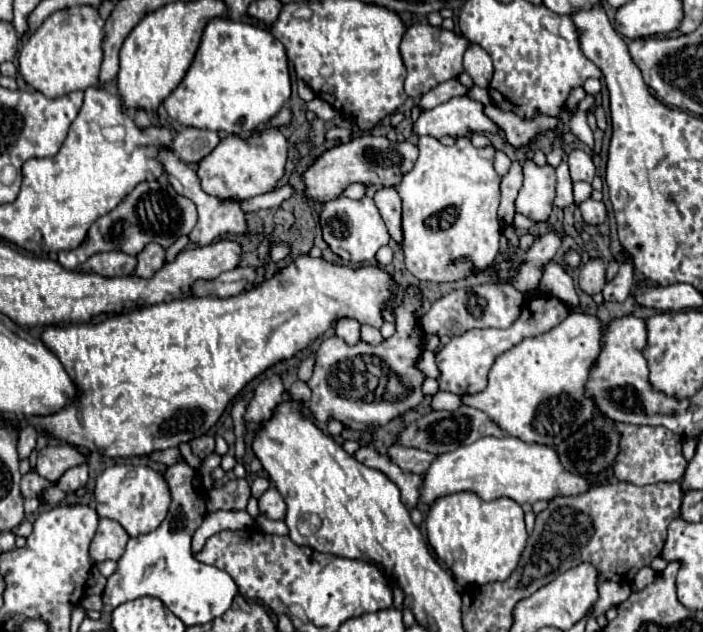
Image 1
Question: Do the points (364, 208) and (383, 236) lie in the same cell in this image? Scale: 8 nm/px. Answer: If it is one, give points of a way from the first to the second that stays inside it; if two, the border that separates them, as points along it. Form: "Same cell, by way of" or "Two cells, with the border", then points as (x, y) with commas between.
Same cell, by way of (369, 223)

